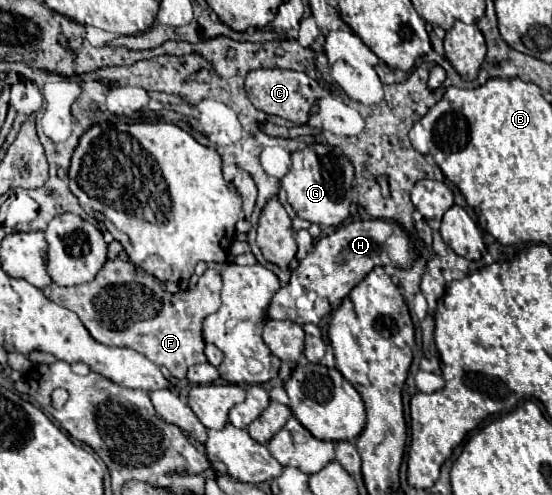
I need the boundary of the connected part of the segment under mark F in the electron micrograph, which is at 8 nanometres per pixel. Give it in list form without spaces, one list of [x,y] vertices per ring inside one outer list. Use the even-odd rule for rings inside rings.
[[[117,258],[107,260],[93,282],[71,288],[49,284],[43,294],[55,304],[75,312],[97,342],[105,346],[125,346],[137,350],[153,364],[169,368],[175,378],[183,380],[193,364],[207,362],[201,326],[203,320],[221,306],[219,292],[222,286],[221,274],[215,268],[209,268],[198,279],[195,290],[187,290],[183,294],[169,294],[165,292],[161,280],[145,274],[131,262],[123,262]],[[111,288],[121,288],[121,292],[111,294]]]

